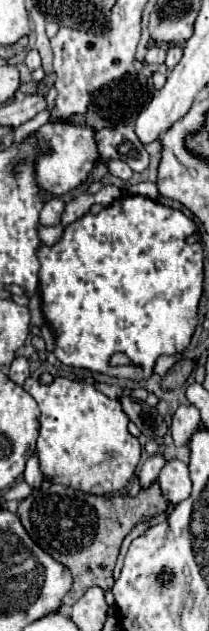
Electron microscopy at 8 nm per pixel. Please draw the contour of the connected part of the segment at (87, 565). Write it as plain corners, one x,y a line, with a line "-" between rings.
44,484
40,490
34,490
18,506
18,518
26,532
46,550
52,558
70,568
74,576
72,590
62,600
64,606
72,606
90,586
102,586
110,590
114,586
112,570
126,534
138,524
162,514
168,508
166,498
162,496
158,484
152,484
148,490
140,490
136,498
116,494
116,496
92,496
78,490

